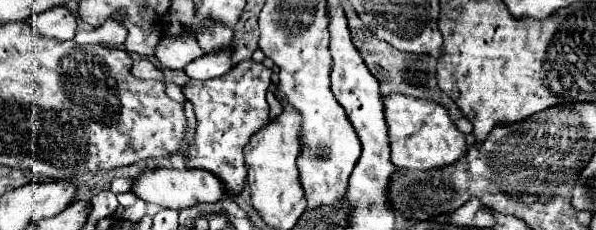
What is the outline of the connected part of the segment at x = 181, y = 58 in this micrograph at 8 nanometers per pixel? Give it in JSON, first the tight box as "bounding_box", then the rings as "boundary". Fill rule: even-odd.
{"bounding_box":[154,26,200,68],"boundary":[[[184,26],[184,32],[176,38],[162,38],[154,50],[154,56],[158,58],[162,68],[186,68],[188,62],[194,58],[200,58],[200,46],[190,36],[188,28]]]}

